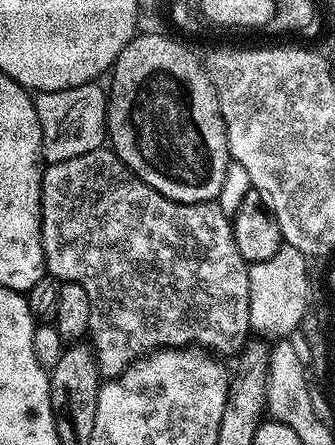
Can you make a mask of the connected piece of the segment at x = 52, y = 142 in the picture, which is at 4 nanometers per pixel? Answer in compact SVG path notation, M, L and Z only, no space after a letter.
M92 82L59 91L45 91L34 95L35 109L42 130L44 163L56 164L80 157L81 154L104 147L107 132L107 97L104 87Z

